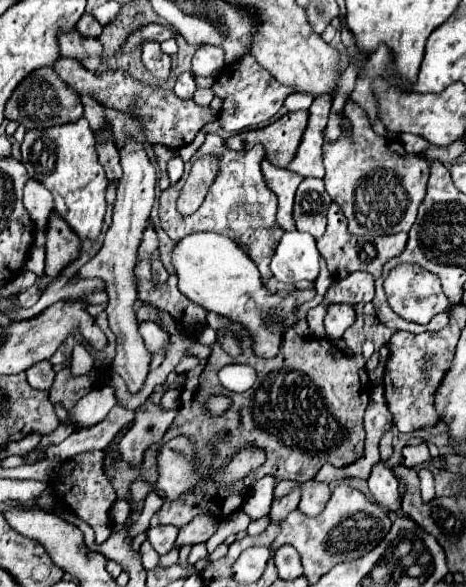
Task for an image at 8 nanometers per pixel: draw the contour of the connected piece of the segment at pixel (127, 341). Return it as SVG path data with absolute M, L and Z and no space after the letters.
M128 142L124 148L120 148L120 164L124 168L124 176L118 184L116 190L116 204L114 204L114 216L112 216L112 224L108 228L108 232L104 234L104 242L102 248L98 250L98 254L79 269L78 273L71 282L74 283L78 278L100 278L106 284L106 294L108 294L108 324L110 330L116 336L116 356L112 360L112 370L116 374L120 374L126 384L128 390L132 394L140 392L146 376L150 372L150 362L152 362L152 354L146 350L144 340L138 336L138 322L134 316L134 302L138 300L138 290L136 290L136 262L138 262L138 248L142 242L142 234L148 226L148 218L150 218L150 210L154 204L154 184L156 184L156 170L150 164L146 150L142 144L134 144Z

